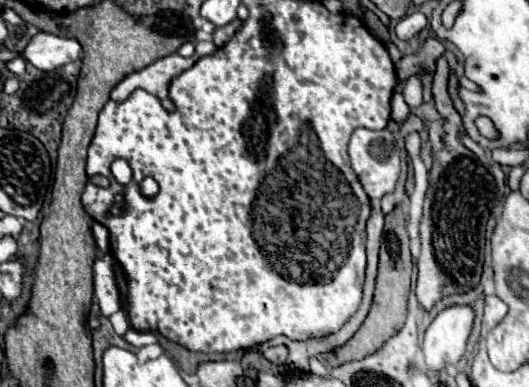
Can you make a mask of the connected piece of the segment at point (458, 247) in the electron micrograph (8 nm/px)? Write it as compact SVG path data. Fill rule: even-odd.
M441 56L433 74L433 100L441 118L453 118L451 126L447 120L447 144L433 154L433 166L429 170L429 188L423 204L421 218L421 256L417 276L417 300L423 310L431 310L441 298L463 294L479 286L483 270L483 248L485 248L485 224L493 206L505 194L505 176L499 164L483 166L475 154L471 154L459 140L455 130L461 130L455 118L461 118L453 108L447 94L449 66Z

